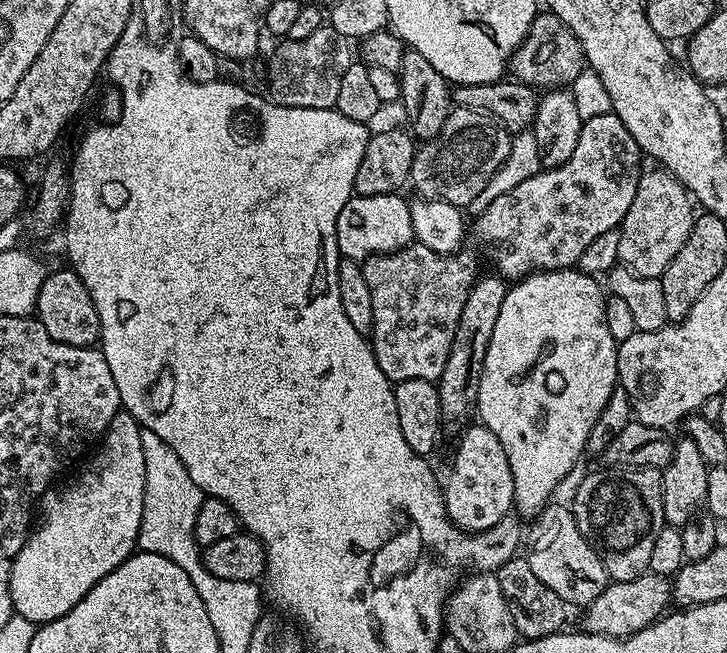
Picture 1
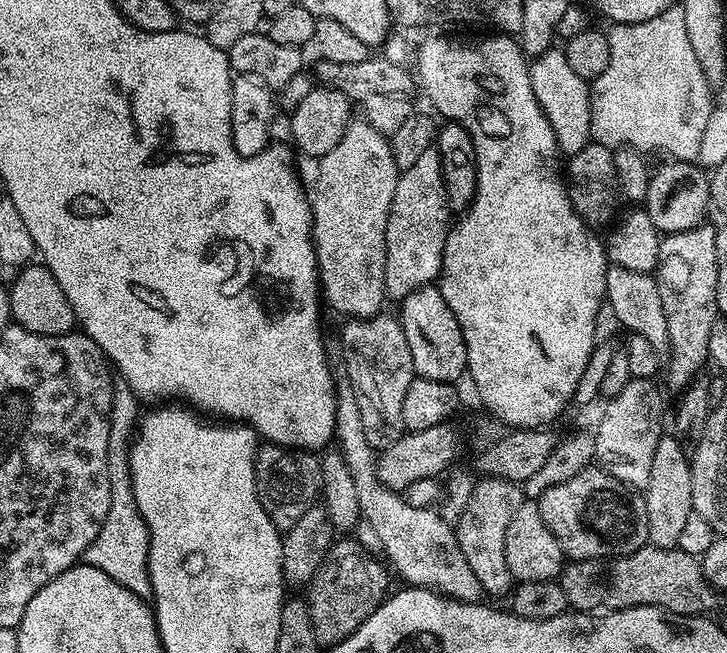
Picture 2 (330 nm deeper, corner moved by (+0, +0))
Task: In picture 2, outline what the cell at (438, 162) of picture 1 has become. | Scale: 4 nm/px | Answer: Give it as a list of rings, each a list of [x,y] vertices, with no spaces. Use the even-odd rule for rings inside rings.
[[[430,147],[414,161],[414,166],[403,169],[394,190],[394,202],[390,202],[390,218],[386,222],[386,278],[384,291],[393,302],[405,300],[411,292],[429,287],[439,281],[442,258],[446,250],[446,238],[450,231],[450,209],[446,198],[446,186],[442,178],[442,162],[435,147]]]

